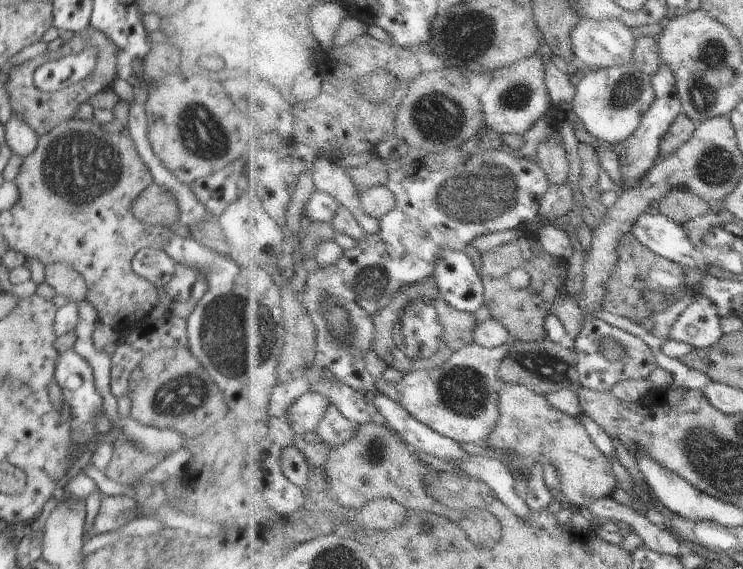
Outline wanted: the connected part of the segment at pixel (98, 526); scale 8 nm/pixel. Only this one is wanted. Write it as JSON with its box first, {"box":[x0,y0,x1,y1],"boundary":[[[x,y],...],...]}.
{"box":[84,495,140,541],"boundary":[[[102,495],[100,511],[96,516],[93,530],[88,535],[84,533],[84,541],[101,532],[114,530],[130,520],[140,517],[136,516],[136,504],[137,502],[129,495]]]}

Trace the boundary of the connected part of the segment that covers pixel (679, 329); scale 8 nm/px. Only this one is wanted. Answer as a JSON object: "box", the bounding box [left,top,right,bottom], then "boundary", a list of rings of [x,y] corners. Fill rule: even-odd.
{"box":[670,296,723,349],"boundary":[[[700,296],[680,318],[670,339],[688,342],[696,349],[705,349],[715,346],[723,336],[717,307]]]}

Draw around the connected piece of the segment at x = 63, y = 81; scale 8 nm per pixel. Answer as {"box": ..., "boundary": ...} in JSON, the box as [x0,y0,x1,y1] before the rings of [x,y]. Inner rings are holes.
{"box":[34,47,97,91],"boundary":[[[87,47],[82,53],[50,60],[34,72],[34,85],[42,91],[58,91],[89,78],[97,66],[97,50]]]}

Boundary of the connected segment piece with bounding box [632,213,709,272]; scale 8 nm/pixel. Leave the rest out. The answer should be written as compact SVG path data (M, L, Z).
M644 214L632 231L645 246L661 256L700 272L706 272L709 268L702 252L692 245L689 231L668 216Z

